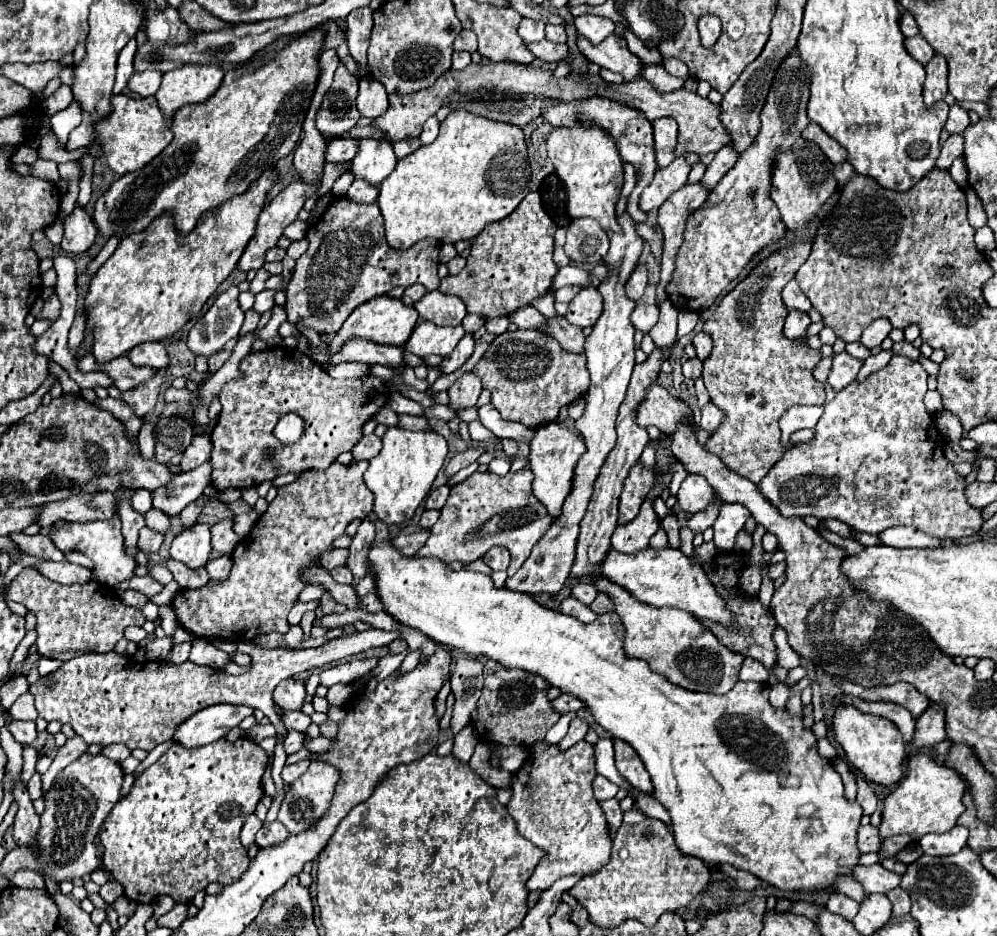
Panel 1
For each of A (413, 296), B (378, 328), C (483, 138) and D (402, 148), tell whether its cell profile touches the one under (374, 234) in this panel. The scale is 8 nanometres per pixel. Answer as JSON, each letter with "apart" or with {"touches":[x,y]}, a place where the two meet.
{"A":{"touches":[420,284]},"B":{"touches":[358,306]},"C":{"touches":[393,246]},"D":"apart"}

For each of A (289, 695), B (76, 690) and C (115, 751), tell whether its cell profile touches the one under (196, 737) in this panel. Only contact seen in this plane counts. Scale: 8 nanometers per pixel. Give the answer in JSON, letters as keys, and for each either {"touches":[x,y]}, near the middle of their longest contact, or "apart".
{"A":"apart","B":{"touches":[211,706]},"C":"apart"}

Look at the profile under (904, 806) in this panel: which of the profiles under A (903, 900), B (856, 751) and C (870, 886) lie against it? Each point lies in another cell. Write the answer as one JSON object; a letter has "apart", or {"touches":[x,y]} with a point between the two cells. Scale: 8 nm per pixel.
{"A":"apart","B":{"touches":[897,782]},"C":"apart"}

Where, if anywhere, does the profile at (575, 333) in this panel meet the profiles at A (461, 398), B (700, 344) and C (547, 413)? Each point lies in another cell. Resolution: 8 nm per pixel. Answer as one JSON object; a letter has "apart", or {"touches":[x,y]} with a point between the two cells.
{"A":"apart","B":"apart","C":{"touches":[560,343]}}

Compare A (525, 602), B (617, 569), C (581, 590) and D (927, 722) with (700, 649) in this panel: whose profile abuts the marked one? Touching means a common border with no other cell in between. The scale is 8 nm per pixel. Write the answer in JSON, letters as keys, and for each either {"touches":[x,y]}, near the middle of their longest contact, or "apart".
{"A":{"touches":[662,674]},"B":{"touches":[640,600]},"C":{"touches":[594,586]},"D":"apart"}

